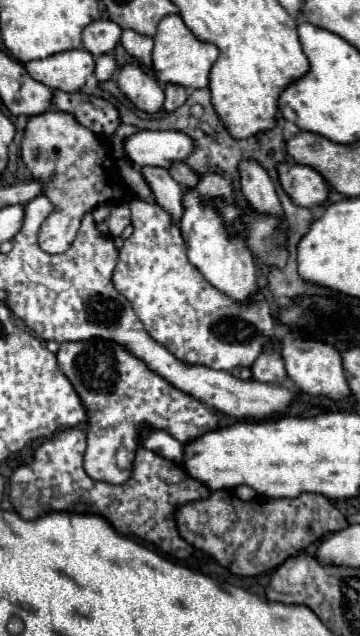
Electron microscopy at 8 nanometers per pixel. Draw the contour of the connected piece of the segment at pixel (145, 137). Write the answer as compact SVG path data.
M138 131L126 139L124 151L138 167L164 167L170 169L176 161L186 161L194 151L194 141L182 131Z

